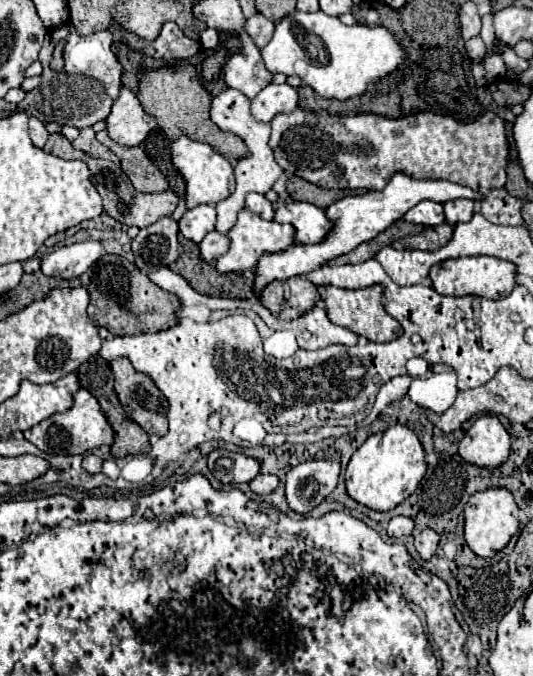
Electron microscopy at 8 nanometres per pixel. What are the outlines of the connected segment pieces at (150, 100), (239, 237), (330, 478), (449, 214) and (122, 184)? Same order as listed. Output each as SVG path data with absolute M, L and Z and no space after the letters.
M175 64L175 66L163 66L157 70L139 70L139 92L137 98L141 102L141 106L145 106L147 114L153 114L159 128L171 138L179 138L181 134L197 140L197 142L205 142L209 146L213 146L213 150L217 150L221 156L229 158L229 162L233 164L235 160L247 156L247 146L245 142L229 132L223 132L221 128L217 128L211 120L209 120L209 94L207 90L201 86L197 72L191 64Z
M249 208L239 210L235 226L227 232L229 238L229 250L217 258L217 270L219 272L251 272L263 252L279 252L295 244L293 240L293 226L291 224L279 224L275 220L263 220L261 216L253 214Z
M307 460L287 472L285 496L291 510L309 514L319 506L337 486L339 462L335 460Z
M467 198L449 200L445 204L445 218L447 218L447 222L449 224L469 222L469 218L473 216L473 206L475 206L475 200L467 200Z
M51 134L49 140L47 140L47 144L59 144L59 146L57 146L57 156L61 156L61 158L81 158L81 160L87 162L87 166L89 166L89 170L91 170L93 184L95 184L97 192L101 194L101 198L103 198L103 208L105 208L105 212L107 212L111 218L119 220L123 226L147 228L147 226L151 226L153 222L157 222L159 218L171 216L171 214L175 212L175 206L177 206L177 200L179 200L175 192L165 190L165 192L159 192L159 194L143 194L143 192L135 190L127 176L125 176L125 180L123 180L123 170L121 170L117 164L107 162L107 160L99 160L99 158L93 158L93 156L81 152L81 150L75 150L75 148L71 146L71 142L69 142L63 134Z

